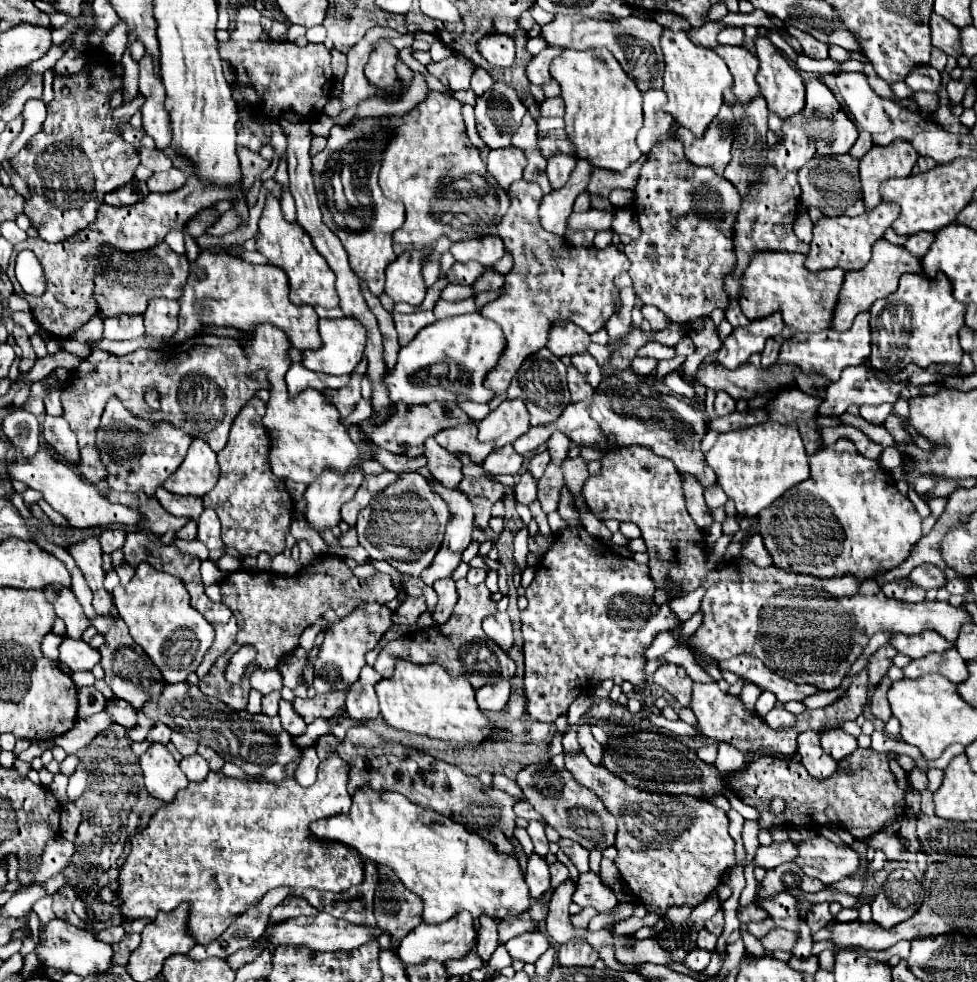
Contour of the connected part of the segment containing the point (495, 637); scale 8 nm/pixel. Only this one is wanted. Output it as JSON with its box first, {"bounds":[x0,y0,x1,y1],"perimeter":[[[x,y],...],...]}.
{"bounds":[482,613,514,653],"perimeter":[[[494,613],[490,617],[484,619],[482,623],[486,635],[496,643],[500,645],[502,651],[510,653],[512,645],[514,645],[514,635],[512,635],[512,623],[510,623],[510,617],[508,613]]]}

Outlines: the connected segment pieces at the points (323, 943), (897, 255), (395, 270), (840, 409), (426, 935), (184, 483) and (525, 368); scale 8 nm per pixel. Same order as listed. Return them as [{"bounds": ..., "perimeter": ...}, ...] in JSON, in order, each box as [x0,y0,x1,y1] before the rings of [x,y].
[{"bounds":[262,913,384,951],"perimeter":[[[318,913],[316,917],[294,917],[284,923],[278,923],[272,931],[268,929],[262,937],[264,945],[268,947],[270,943],[274,945],[304,945],[310,947],[312,951],[352,951],[358,949],[360,945],[368,943],[370,939],[378,939],[384,931],[380,927],[366,927],[366,925],[352,925],[342,919],[336,919],[328,913]]]},{"bounds":[832,239,922,331],"perimeter":[[[878,239],[878,243],[874,243],[874,247],[872,247],[870,263],[862,271],[846,273],[846,279],[844,279],[844,285],[842,285],[842,291],[838,297],[838,305],[836,305],[836,311],[832,317],[832,329],[846,331],[858,313],[868,311],[876,299],[882,299],[882,297],[888,297],[890,293],[894,293],[898,289],[898,279],[902,273],[922,273],[920,257],[910,255],[904,247],[892,245],[886,239]]]},{"bounds":[386,249,430,305],"perimeter":[[[416,249],[416,253],[412,251],[404,251],[402,255],[398,255],[398,259],[394,263],[390,263],[390,267],[386,269],[386,295],[392,297],[394,301],[404,301],[410,305],[420,305],[424,301],[426,295],[426,285],[422,279],[422,261],[430,255],[430,249]]]},{"bounds":[818,367,902,417],"perimeter":[[[846,367],[840,379],[826,387],[826,399],[822,399],[822,407],[818,407],[820,415],[832,417],[846,413],[852,405],[880,405],[884,401],[894,403],[902,385],[878,383],[868,369],[862,367]]]},{"bounds":[398,913,474,963],"perimeter":[[[460,913],[454,915],[452,919],[440,923],[440,925],[430,925],[430,923],[420,923],[414,931],[410,931],[402,941],[398,955],[404,963],[424,963],[428,959],[434,961],[446,961],[446,959],[460,959],[466,957],[468,951],[474,945],[474,925],[470,921],[470,913]]]},{"bounds":[162,439,220,497],"perimeter":[[[194,439],[186,459],[178,467],[178,471],[166,479],[162,487],[176,495],[202,497],[216,485],[218,475],[220,467],[216,461],[216,453],[202,439]]]},{"bounds":[506,347,570,425],"perimeter":[[[542,347],[540,351],[530,355],[530,359],[526,359],[526,363],[522,363],[522,367],[518,369],[518,375],[512,379],[506,395],[508,395],[508,399],[520,397],[526,403],[526,407],[532,413],[530,415],[532,425],[550,423],[550,421],[558,419],[558,415],[570,403],[570,393],[566,387],[566,365],[560,359],[554,359],[554,355],[550,355],[550,349]]]}]

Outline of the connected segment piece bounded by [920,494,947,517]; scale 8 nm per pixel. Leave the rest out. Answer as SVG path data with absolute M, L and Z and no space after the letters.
M924 494L920 497L927 502L930 507L931 514L935 517L939 517L942 514L947 504L947 498L944 497L929 499Z

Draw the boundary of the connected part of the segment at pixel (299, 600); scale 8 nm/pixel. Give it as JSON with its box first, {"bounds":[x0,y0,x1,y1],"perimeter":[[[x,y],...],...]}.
{"bounds":[198,557,398,711],"perimeter":[[[328,557],[312,565],[309,570],[316,570],[316,572],[312,573],[308,569],[302,569],[300,573],[296,573],[292,577],[282,577],[282,575],[276,575],[270,571],[266,573],[266,571],[238,569],[238,571],[226,575],[226,579],[220,585],[222,595],[224,595],[222,603],[238,619],[238,639],[224,655],[220,655],[216,659],[216,663],[212,665],[208,675],[204,675],[200,679],[198,687],[202,689],[202,693],[218,697],[220,701],[224,701],[226,705],[230,705],[236,711],[246,709],[248,691],[250,691],[248,681],[242,679],[240,685],[230,685],[224,677],[220,677],[220,669],[228,663],[232,653],[236,653],[242,645],[250,643],[258,649],[258,657],[252,667],[276,669],[280,659],[287,652],[290,653],[298,647],[300,633],[308,625],[312,625],[316,619],[320,619],[328,607],[336,607],[336,615],[344,618],[346,615],[350,615],[359,603],[368,603],[368,601],[386,603],[386,601],[398,597],[398,591],[388,575],[378,573],[376,577],[359,581],[360,577],[356,577],[339,558]]]}

